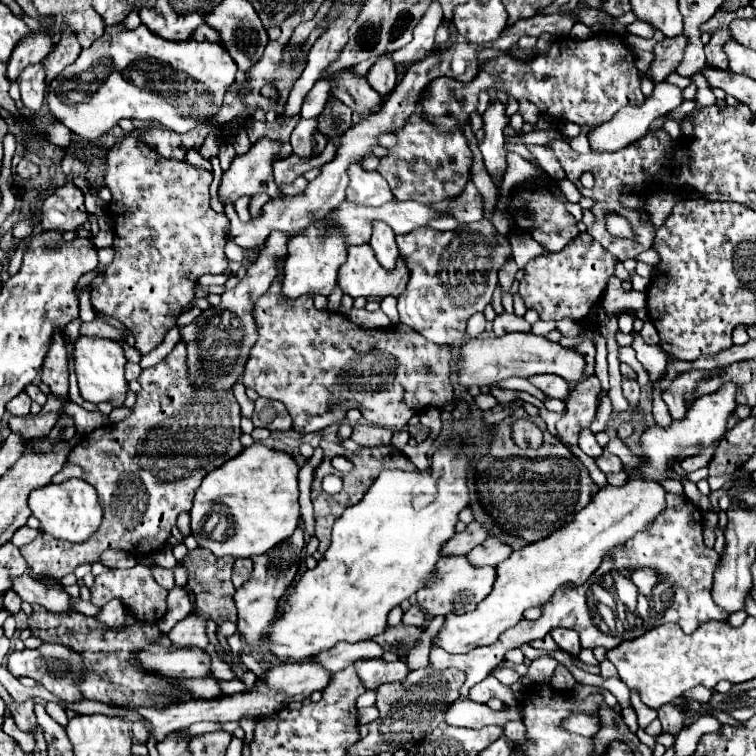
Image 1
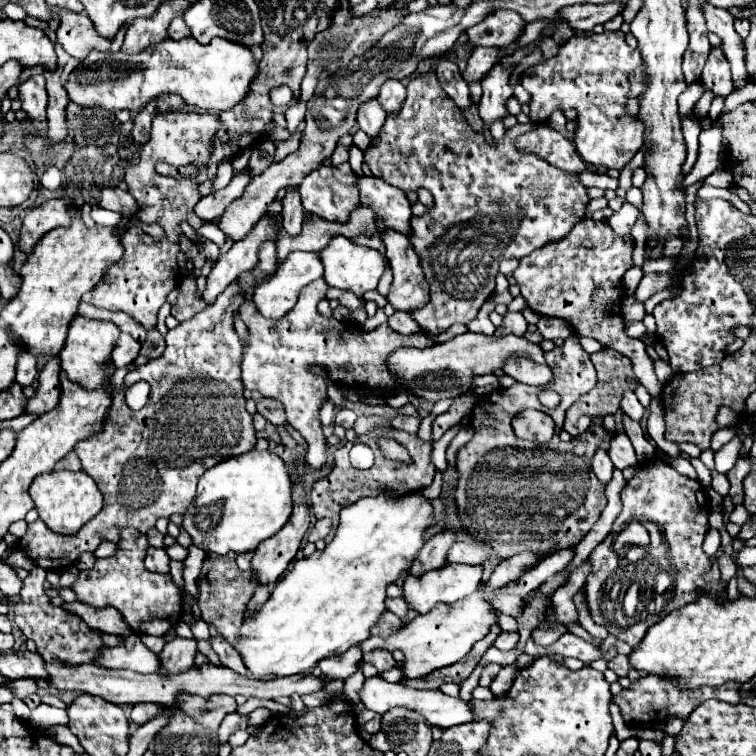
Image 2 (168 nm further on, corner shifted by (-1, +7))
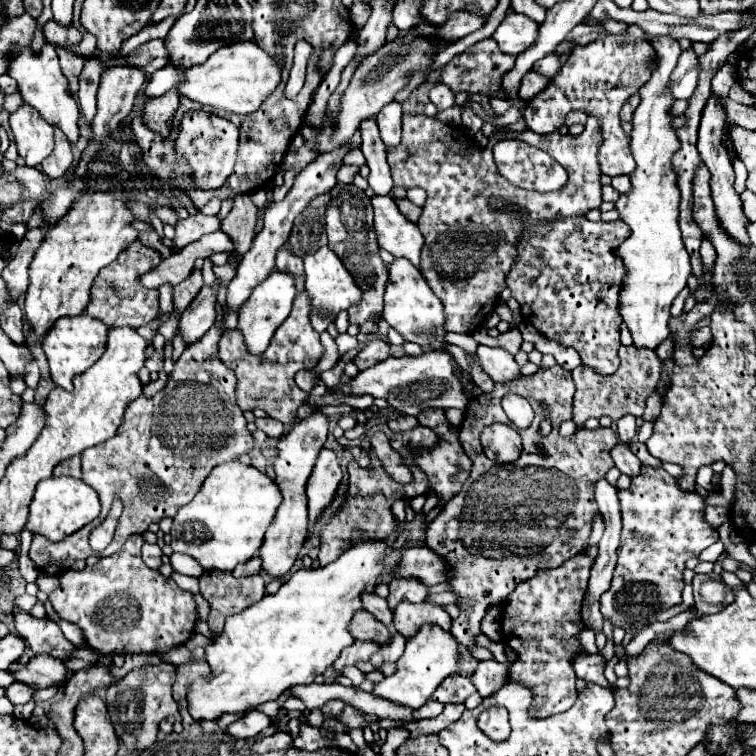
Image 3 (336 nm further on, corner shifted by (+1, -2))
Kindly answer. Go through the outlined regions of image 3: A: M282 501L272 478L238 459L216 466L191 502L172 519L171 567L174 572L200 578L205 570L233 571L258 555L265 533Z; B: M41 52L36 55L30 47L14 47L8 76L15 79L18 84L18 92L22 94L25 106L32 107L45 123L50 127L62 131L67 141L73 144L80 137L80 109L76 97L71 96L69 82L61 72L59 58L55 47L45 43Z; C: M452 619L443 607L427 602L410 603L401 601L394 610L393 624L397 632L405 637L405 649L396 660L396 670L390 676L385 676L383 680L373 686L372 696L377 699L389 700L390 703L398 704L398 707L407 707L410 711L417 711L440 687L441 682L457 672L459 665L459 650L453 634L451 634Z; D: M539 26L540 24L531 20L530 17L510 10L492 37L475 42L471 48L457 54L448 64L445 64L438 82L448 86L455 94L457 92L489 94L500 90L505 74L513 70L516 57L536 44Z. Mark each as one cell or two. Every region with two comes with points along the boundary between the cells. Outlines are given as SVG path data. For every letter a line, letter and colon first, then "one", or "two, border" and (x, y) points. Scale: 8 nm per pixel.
A: two, border (173, 553), (179, 552), (191, 555), (205, 569)
B: one
C: two, border (449, 631), (435, 624), (425, 624), (413, 636), (406, 639)
D: two, border (492, 36), (503, 51), (515, 57)

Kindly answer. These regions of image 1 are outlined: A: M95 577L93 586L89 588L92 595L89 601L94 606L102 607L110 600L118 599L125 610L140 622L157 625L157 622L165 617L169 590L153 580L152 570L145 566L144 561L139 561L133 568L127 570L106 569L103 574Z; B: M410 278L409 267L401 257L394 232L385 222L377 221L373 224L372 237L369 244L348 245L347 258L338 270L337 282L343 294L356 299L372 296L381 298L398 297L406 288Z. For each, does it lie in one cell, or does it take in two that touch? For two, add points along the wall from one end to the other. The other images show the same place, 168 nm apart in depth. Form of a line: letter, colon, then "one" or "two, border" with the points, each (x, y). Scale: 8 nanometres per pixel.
A: one
B: two, border (369, 244), (377, 261), (388, 269), (395, 265), (396, 260), (400, 256)

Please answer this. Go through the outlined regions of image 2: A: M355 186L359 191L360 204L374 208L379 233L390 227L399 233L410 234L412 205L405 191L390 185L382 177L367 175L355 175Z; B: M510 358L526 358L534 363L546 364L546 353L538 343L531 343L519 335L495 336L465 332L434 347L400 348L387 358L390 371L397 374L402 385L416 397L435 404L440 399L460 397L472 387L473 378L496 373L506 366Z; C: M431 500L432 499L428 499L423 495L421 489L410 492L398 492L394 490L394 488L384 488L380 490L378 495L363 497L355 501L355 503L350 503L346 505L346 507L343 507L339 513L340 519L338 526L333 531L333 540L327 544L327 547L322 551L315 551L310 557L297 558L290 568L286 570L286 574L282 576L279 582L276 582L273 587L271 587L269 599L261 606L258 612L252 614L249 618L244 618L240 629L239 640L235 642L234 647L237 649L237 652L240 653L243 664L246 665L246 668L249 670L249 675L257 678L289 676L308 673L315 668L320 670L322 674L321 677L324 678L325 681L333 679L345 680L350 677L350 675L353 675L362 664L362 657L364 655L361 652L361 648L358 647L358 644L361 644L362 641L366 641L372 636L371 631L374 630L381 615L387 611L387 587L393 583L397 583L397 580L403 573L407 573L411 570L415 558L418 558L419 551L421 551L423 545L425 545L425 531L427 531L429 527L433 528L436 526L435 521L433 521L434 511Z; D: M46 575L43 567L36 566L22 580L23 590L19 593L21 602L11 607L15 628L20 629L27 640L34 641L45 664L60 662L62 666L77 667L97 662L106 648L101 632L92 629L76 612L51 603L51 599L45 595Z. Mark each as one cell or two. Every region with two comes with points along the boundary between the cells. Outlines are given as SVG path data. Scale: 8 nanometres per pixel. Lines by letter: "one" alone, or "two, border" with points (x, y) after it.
A: one
B: one
C: two, border (357, 646), (350, 646), (341, 653), (322, 658), (315, 665), (316, 667)
D: one

